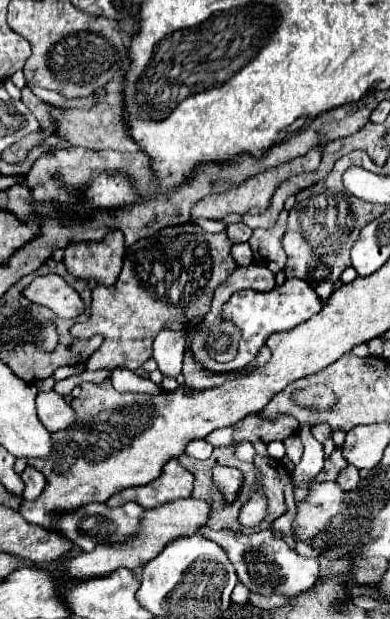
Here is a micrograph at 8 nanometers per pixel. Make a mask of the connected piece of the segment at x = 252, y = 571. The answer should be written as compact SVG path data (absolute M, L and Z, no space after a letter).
M202 527L202 535L218 543L222 549L226 549L228 559L236 567L240 583L244 583L250 593L260 593L260 595L278 593L290 597L310 589L318 579L318 559L308 559L298 555L294 549L290 549L284 543L284 539L276 539L270 529L246 537L242 533L228 531L228 529L212 531L208 527Z

